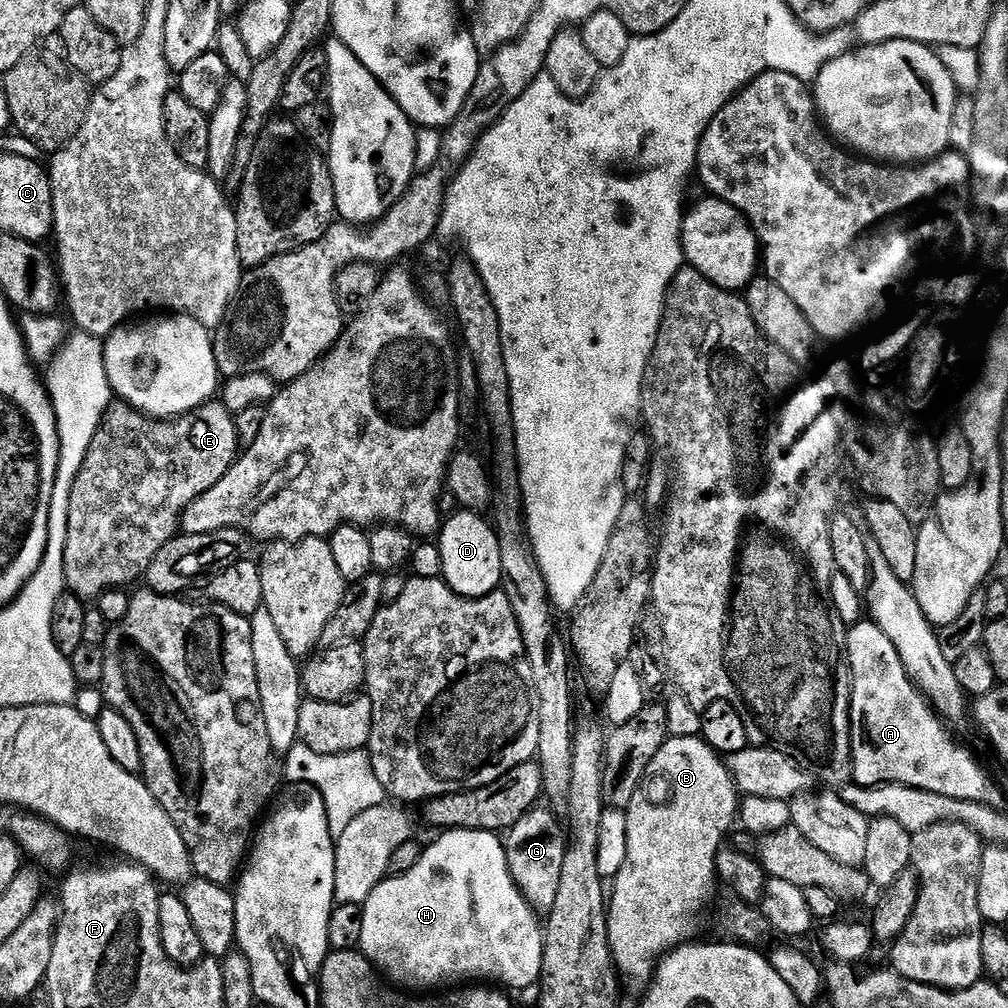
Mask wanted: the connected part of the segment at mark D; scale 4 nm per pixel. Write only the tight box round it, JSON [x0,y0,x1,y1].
[438,510,504,600]

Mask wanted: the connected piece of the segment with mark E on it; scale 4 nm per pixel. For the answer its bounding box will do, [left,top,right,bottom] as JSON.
[64,402,238,602]

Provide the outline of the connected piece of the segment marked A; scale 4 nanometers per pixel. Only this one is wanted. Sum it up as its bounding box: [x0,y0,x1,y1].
[847,618,1003,805]

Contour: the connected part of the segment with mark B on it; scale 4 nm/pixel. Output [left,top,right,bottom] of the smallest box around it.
[606,736,738,986]

